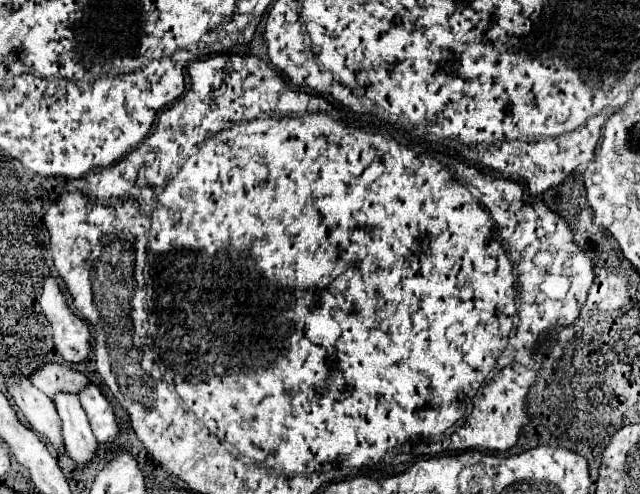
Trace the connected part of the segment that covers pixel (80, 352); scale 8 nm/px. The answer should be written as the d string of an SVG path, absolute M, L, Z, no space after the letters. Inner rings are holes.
M54 278L46 280L40 306L52 326L56 352L72 368L76 364L84 362L90 354L90 340L92 340L90 328L86 326L86 322L82 318L78 318L68 308L68 304L58 288L58 282Z

